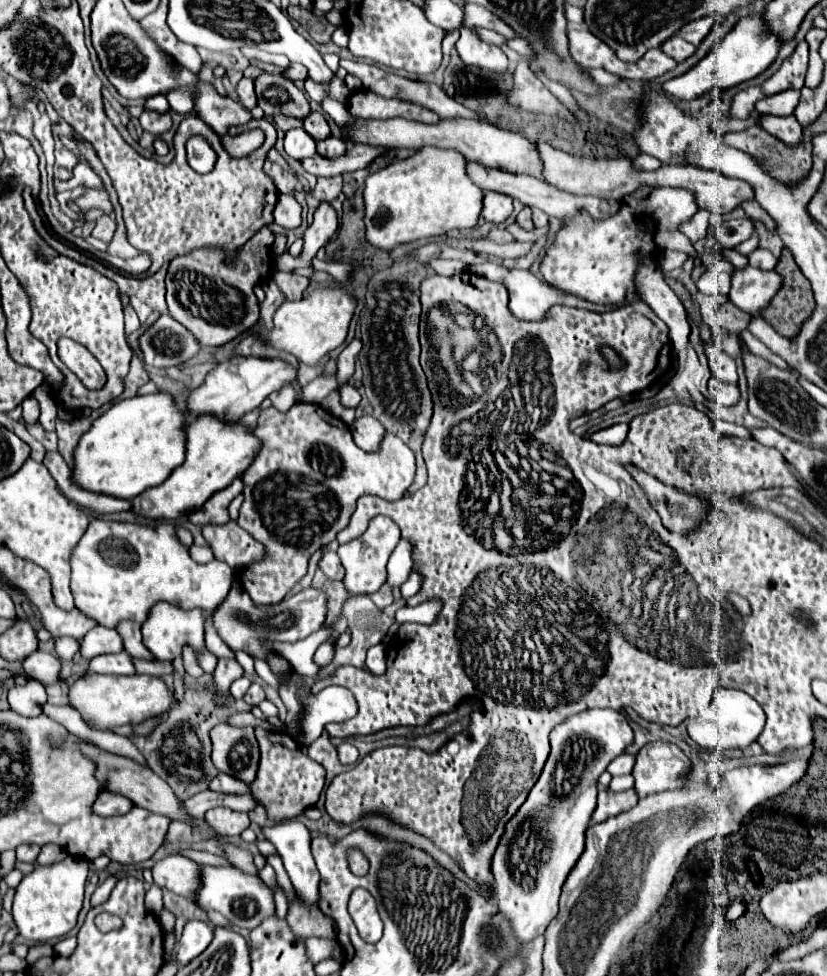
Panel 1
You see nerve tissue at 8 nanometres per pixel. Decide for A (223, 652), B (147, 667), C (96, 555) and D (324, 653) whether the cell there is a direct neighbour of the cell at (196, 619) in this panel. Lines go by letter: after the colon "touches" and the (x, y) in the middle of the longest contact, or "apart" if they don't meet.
A: touches (204, 639)
B: touches (162, 660)
C: touches (173, 604)
D: apart

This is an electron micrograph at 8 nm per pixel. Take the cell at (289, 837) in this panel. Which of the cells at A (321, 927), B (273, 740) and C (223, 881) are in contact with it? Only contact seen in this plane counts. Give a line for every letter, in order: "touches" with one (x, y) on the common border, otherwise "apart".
A: touches (304, 905)
B: touches (285, 819)
C: apart

